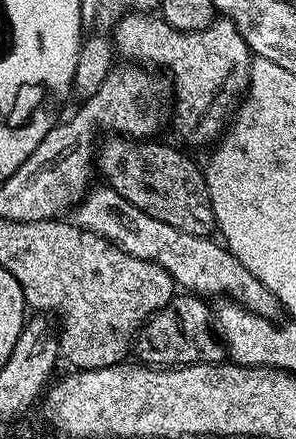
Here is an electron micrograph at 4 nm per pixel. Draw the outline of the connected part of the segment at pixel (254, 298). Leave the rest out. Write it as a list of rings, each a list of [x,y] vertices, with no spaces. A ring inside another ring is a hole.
[[[94,187],[77,205],[77,227],[99,234],[135,258],[143,258],[147,262],[163,266],[163,270],[171,274],[174,285],[186,293],[202,298],[221,295],[221,298],[228,298],[232,303],[241,304],[249,312],[270,318],[276,317],[279,305],[271,290],[267,290],[267,286],[263,286],[263,282],[259,282],[259,278],[255,278],[255,274],[251,274],[251,270],[247,270],[247,266],[243,266],[243,262],[239,262],[239,258],[230,254],[229,249],[216,239],[183,234],[183,230],[175,230],[175,226],[167,226],[167,222],[151,218],[151,214],[139,210],[139,206],[131,206],[131,202],[115,194],[113,188],[100,187]]]

